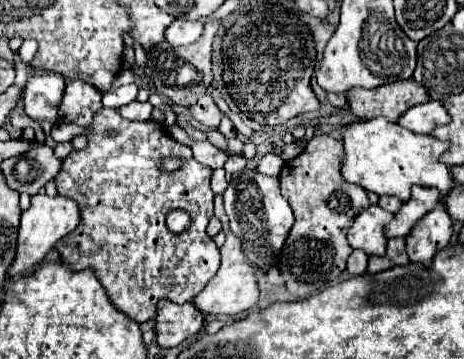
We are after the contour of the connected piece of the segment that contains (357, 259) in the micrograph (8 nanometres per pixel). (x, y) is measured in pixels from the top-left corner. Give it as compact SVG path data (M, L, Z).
M353 250L347 260L347 272L349 274L365 274L367 272L367 254L361 250Z

